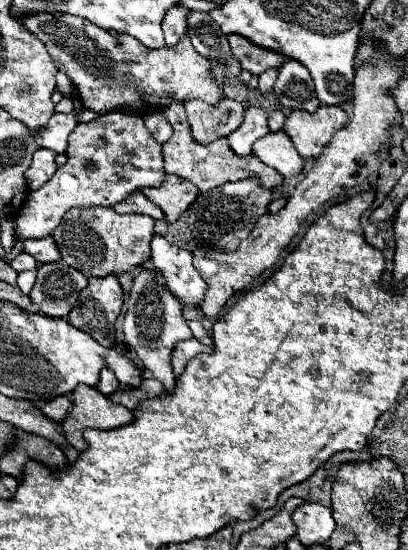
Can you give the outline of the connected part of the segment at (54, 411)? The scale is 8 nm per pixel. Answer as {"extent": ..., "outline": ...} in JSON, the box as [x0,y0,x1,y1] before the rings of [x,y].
{"extent":[36,396,72,422],"outline":[[[58,396],[58,398],[50,400],[50,402],[40,402],[40,404],[36,404],[36,406],[40,408],[40,412],[42,412],[46,418],[50,418],[50,420],[54,420],[54,422],[62,422],[62,418],[68,414],[72,402],[70,402],[66,396]]]}

